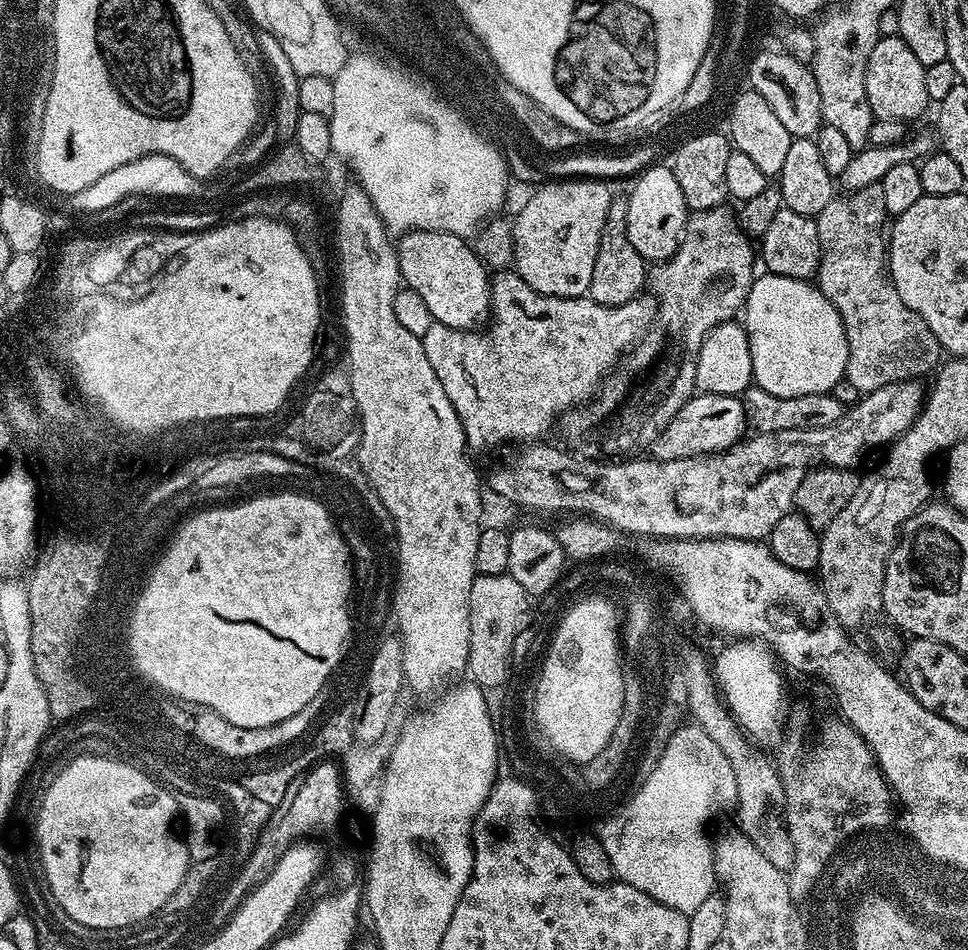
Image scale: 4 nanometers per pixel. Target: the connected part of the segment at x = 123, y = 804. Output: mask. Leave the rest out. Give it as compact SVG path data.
M71 757L60 769L60 773L50 782L48 800L44 800L44 812L40 812L40 834L35 837L35 847L40 850L40 864L44 867L43 879L50 885L59 905L75 922L80 922L83 926L113 928L121 930L128 928L131 924L136 924L139 920L147 921L155 917L160 912L161 907L167 899L176 891L187 873L188 865L188 845L184 843L174 833L172 826L168 822L168 812L166 810L168 802L170 804L170 793L164 785L152 788L140 772L132 772L132 768L124 768L124 764L108 764L108 760L78 760Z

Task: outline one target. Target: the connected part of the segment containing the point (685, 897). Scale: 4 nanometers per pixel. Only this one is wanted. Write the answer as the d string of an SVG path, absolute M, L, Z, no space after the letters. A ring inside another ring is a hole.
M690 722L688 731L680 732L672 740L668 755L661 760L656 774L659 779L645 787L618 818L607 824L601 845L610 858L610 866L617 881L642 890L642 894L650 894L650 898L674 910L690 914L698 910L706 898L713 896L715 888L712 887L717 887L716 854L713 837L708 837L708 823L715 812L728 807L731 809L737 803L738 786L735 785L734 770L725 754L695 722Z

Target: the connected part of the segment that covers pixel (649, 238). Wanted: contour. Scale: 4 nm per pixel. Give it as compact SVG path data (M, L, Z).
M649 166L641 171L635 177L636 185L632 192L627 193L630 242L634 242L634 250L638 250L646 262L663 262L676 253L684 235L684 224L690 215L682 186L678 186L678 178L671 167L658 167Z

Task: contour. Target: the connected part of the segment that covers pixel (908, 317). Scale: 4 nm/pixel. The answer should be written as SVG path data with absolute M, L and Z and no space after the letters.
M870 184L857 192L837 195L826 206L826 210L822 210L815 217L815 222L820 239L818 286L822 294L830 298L834 310L838 310L842 326L846 330L846 378L849 382L863 394L878 390L882 386L890 386L894 382L924 378L928 371L931 373L941 363L942 349L930 326L926 326L920 315L910 310L906 302L902 302L892 281L892 273L888 270L889 233L886 231L890 217L879 184Z

